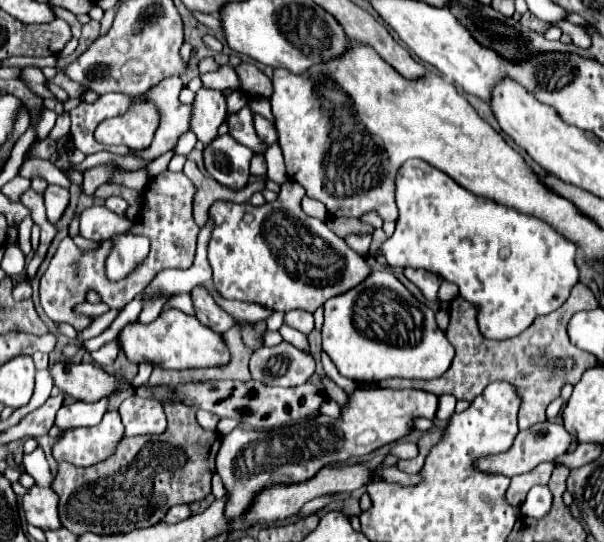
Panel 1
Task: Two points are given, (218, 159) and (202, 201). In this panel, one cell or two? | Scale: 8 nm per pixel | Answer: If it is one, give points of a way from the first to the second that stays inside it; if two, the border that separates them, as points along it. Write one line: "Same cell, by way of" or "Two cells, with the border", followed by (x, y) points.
Two cells, with the border (203, 169), (206, 170), (216, 181), (218, 181), (220, 185), (225, 185), (226, 187), (231, 187), (232, 189), (243, 189), (247, 185), (247, 183)

